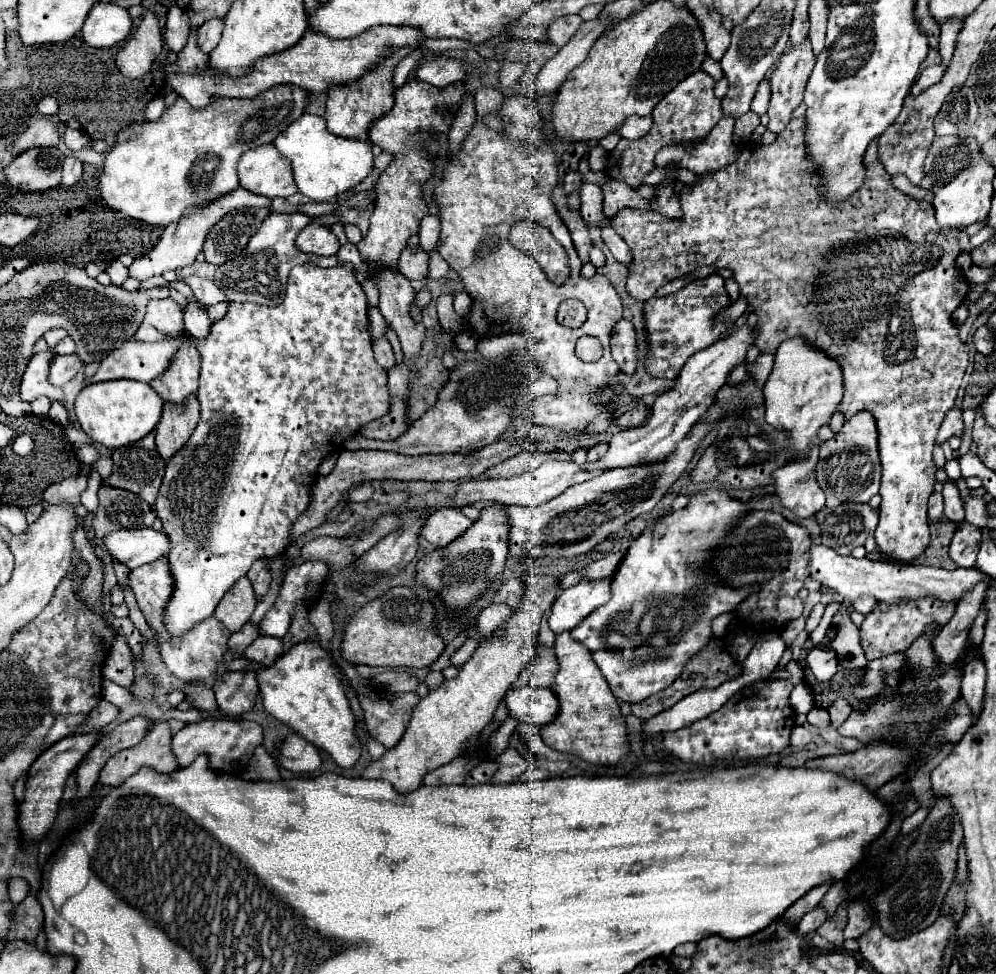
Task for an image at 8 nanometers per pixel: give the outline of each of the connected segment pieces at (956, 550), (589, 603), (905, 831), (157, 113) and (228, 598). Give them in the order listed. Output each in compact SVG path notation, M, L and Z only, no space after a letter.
M958 524L958 530L952 538L950 544L950 558L960 566L960 568L972 568L976 562L976 554L980 550L980 528L972 524Z
M582 578L578 584L562 590L562 594L552 604L552 612L548 616L548 626L554 634L564 630L572 630L578 622L582 622L590 612L610 600L612 578L588 580Z
M919 807L916 812L906 817L902 822L900 835L902 837L905 837L910 834L915 828L918 828L920 824L922 824L922 822L925 820L927 811L928 808Z
M154 98L146 108L146 120L158 120L164 112L164 98Z
M244 576L240 578L220 600L214 610L214 616L230 630L238 632L250 618L256 606L256 596L250 586L250 580Z

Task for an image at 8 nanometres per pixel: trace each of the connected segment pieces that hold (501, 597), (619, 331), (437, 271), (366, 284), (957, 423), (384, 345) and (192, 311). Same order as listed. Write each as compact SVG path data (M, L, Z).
M508 578L504 584L500 584L498 592L494 594L492 602L494 604L506 604L510 608L516 608L518 610L518 602L522 598L522 582L516 580L516 578Z
M620 320L612 330L612 356L628 376L636 370L636 332L630 320Z
M435 248L434 252L431 252L429 256L428 278L439 279L444 277L450 269L448 263L440 256L437 248Z
M364 280L364 282L362 282L362 290L364 290L364 294L366 294L368 306L370 306L370 308L378 306L378 290L376 290L376 286L374 286L370 280Z
M952 406L950 408L950 414L944 418L942 422L942 428L940 428L940 434L938 434L938 442L942 444L944 440L956 436L960 438L962 436L962 430L964 430L964 422L962 422L962 408L958 406Z
M378 338L374 340L374 358L376 362L384 368L384 370L390 370L396 362L394 362L394 352L392 352L392 346L386 338Z
M190 304L188 310L184 312L184 326L186 326L186 332L196 340L206 340L210 334L212 322L204 310L200 310L196 304Z

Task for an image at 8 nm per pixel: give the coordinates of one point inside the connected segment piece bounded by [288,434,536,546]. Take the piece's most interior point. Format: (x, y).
(352, 467)

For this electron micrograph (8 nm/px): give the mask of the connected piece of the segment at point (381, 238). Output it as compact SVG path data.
M408 80L396 90L394 108L370 126L368 140L386 152L394 152L394 162L386 168L376 184L376 208L370 216L370 230L358 244L360 254L376 268L396 268L398 254L404 250L406 240L418 234L420 220L426 216L426 204L422 200L422 184L432 176L434 164L426 158L422 146L430 140L430 132L448 132L452 118L440 114L440 108L460 108L464 96L464 84L454 82L442 90L424 84L420 80Z

